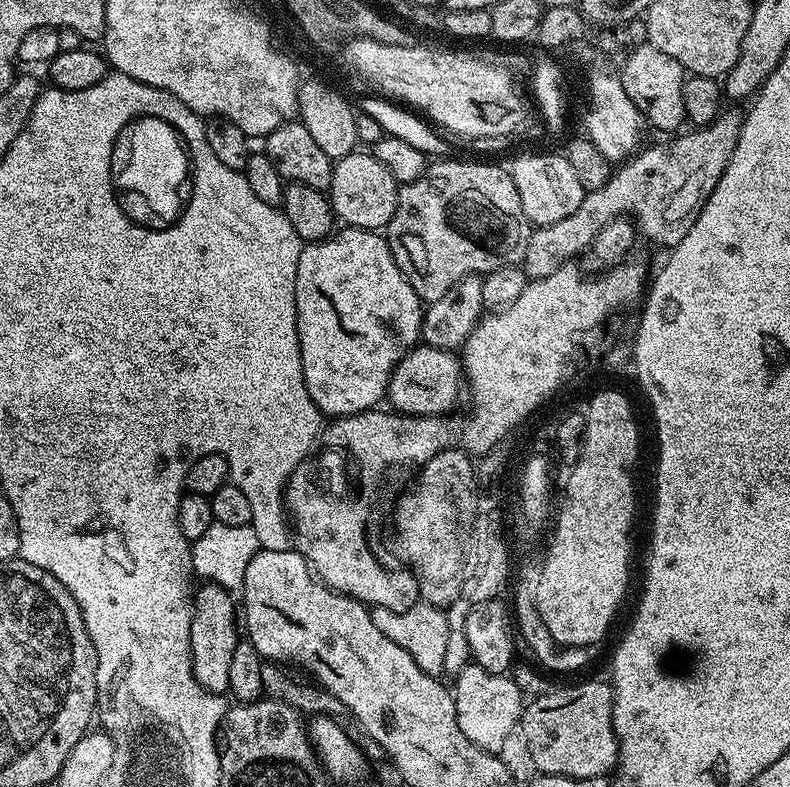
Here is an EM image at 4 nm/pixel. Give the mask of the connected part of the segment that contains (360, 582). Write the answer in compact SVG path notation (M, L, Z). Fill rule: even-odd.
M362 512L355 514L334 514L334 534L328 544L314 542L308 547L306 559L321 584L339 592L341 596L349 596L365 606L385 608L395 612L405 612L421 603L422 597L418 578L411 570L404 572L387 572L376 561L374 548L364 548L362 534Z

